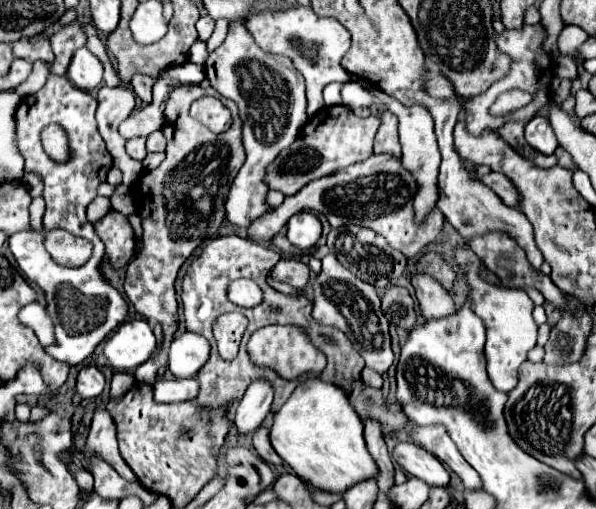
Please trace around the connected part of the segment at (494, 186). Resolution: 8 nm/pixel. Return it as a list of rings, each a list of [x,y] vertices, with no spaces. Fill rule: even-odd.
[[[491,173],[491,175],[485,175],[485,177],[483,177],[483,183],[485,183],[491,191],[495,191],[505,205],[519,209],[519,191],[517,191],[517,187],[509,181],[509,177],[505,177],[505,175],[501,175],[501,173]]]

